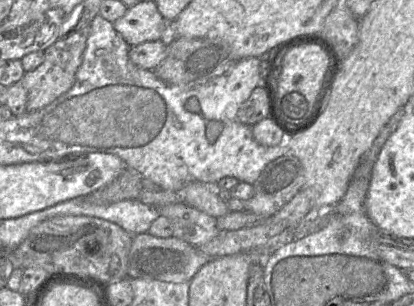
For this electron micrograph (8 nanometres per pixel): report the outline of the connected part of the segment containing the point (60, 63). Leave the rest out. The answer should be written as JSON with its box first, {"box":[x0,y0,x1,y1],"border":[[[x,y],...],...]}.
{"box":[21,25,91,112],"border":[[[88,25],[66,38],[59,38],[43,51],[44,61],[35,70],[25,73],[21,83],[27,91],[26,112],[42,109],[70,90],[82,63],[90,33],[91,29],[90,25]]]}

